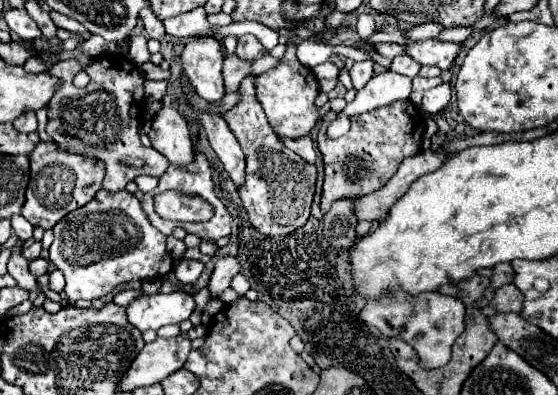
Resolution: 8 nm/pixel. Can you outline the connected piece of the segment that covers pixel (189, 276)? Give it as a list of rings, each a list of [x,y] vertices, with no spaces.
[[[182,261],[182,263],[174,269],[174,275],[176,275],[178,281],[192,285],[192,283],[200,277],[202,269],[204,269],[204,265],[202,265],[200,261]]]

